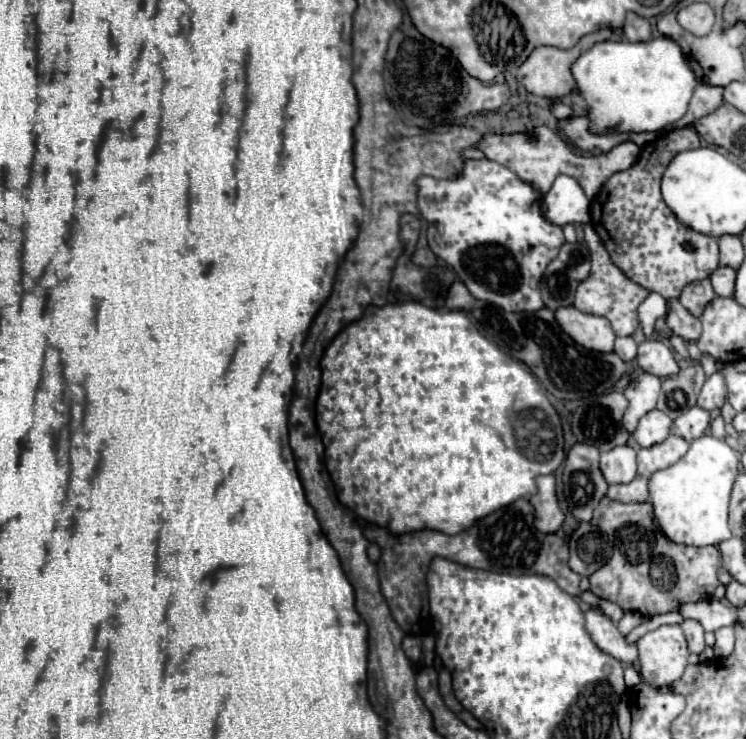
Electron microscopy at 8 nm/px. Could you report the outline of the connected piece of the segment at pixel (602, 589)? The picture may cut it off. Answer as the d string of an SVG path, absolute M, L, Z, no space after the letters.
M603 497L595 509L593 521L613 537L611 561L589 577L595 595L617 603L623 611L637 611L645 617L675 611L685 601L711 599L719 585L719 549L677 545L667 539L655 523L651 503L621 503Z

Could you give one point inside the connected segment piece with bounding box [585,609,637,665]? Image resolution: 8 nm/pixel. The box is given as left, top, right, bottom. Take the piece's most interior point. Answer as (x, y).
(603, 631)

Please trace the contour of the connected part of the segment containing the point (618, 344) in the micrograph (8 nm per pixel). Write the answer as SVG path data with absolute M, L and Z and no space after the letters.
M617 337L615 339L615 353L623 361L633 361L637 355L637 343L633 341L633 337Z

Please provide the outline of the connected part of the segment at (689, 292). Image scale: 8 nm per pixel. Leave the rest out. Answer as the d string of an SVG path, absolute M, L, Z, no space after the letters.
M709 279L703 281L695 281L691 285L687 285L679 297L681 305L695 317L699 317L703 313L703 309L707 307L707 303L715 297L715 291L711 287Z

